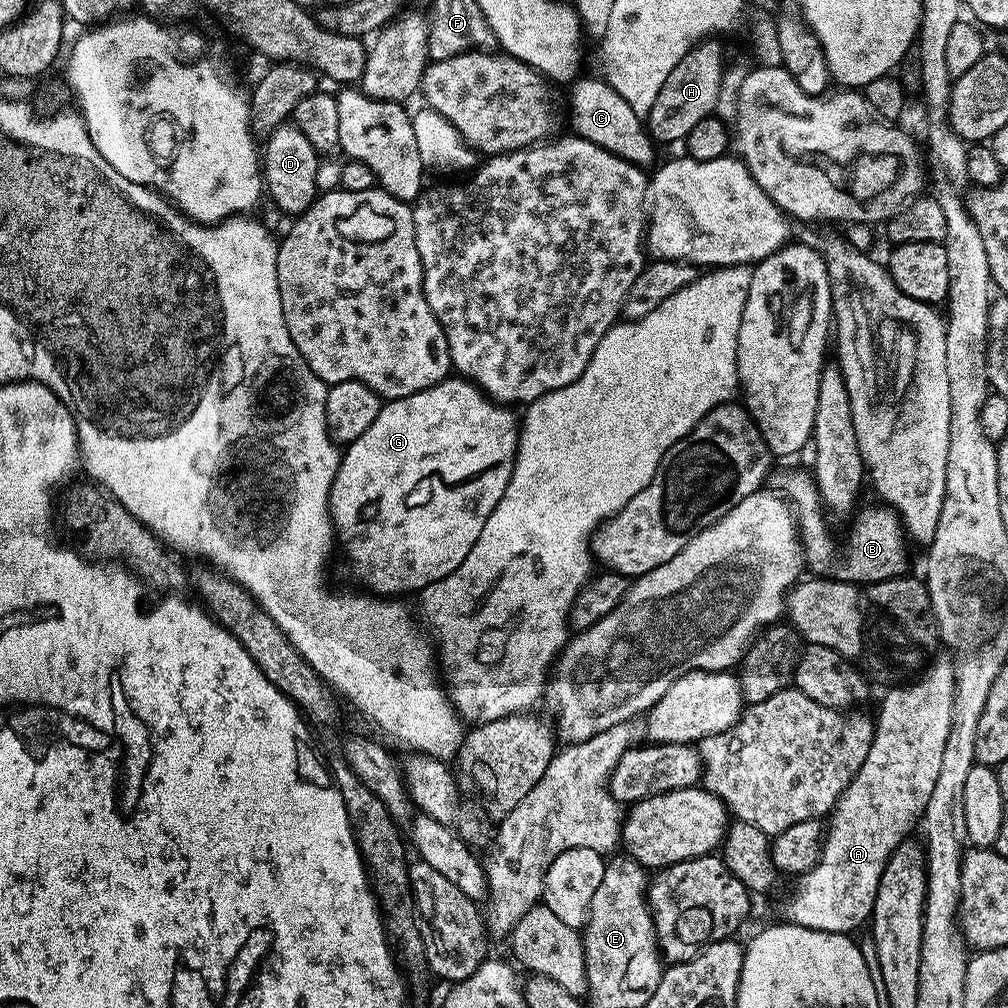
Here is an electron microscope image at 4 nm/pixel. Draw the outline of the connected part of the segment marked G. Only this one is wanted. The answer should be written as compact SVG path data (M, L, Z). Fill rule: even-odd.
M456 374L451 379L438 382L418 394L387 401L381 407L378 418L374 418L374 423L366 430L366 434L362 434L362 438L343 449L340 466L328 495L328 512L332 516L332 526L336 530L339 543L344 543L345 550L352 552L348 556L348 564L352 567L353 574L365 584L363 587L369 593L381 598L400 598L403 597L403 592L419 594L426 586L454 574L454 570L458 570L458 566L466 562L466 554L470 554L474 542L478 542L478 534L482 534L486 518L490 518L490 514L494 514L494 506L502 502L502 494L506 494L506 486L510 486L510 474L514 474L521 421L512 412L515 411L511 407L496 403L489 396L485 396L477 384Z

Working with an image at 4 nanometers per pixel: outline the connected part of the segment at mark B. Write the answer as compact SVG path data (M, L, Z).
M808 470L799 471L773 471L770 484L775 491L787 497L794 509L800 529L800 539L804 545L804 563L809 569L813 568L811 570L813 573L821 577L835 577L857 586L867 586L876 584L879 580L889 580L895 576L905 575L909 571L909 541L906 539L906 529L900 517L891 508L880 502L875 502L876 504L870 505L869 508L861 507L851 521L852 529L848 532L844 552L839 552L836 549L836 540L828 529L829 517L826 515L824 505L820 502L820 492L816 489L813 473Z

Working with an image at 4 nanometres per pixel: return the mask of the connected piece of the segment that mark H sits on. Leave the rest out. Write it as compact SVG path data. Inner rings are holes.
M716 38L700 41L689 50L686 58L682 58L682 62L678 62L678 66L674 66L674 70L670 70L670 78L666 78L662 90L658 90L658 98L654 98L654 106L651 107L646 117L646 127L653 141L659 142L661 145L663 145L662 143L672 144L675 140L676 143L683 142L690 134L690 130L694 130L694 125L697 122L702 122L702 118L713 115L726 67L724 52L720 49L718 41L719 39Z

